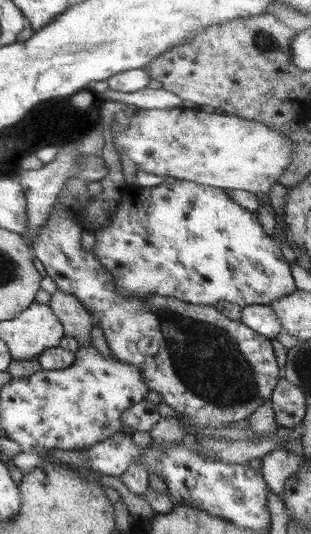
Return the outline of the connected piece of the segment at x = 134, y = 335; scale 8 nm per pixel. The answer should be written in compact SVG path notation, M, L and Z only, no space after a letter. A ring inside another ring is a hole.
M57 200L53 204L47 224L39 226L39 232L33 240L34 256L44 264L47 275L53 279L58 290L71 294L86 307L94 325L101 328L111 355L125 364L137 366L149 391L161 394L167 406L185 417L181 419L179 416L178 420L187 430L187 436L192 436L199 428L229 427L232 423L249 419L263 402L270 399L280 379L271 339L265 338L240 321L228 318L214 306L191 305L169 296L118 296L115 278L108 274L105 265L97 259L93 250L87 251L81 247L84 230L79 221L71 218L71 210ZM142 338L151 338L149 344L159 344L159 350L154 356L139 350L137 343Z

